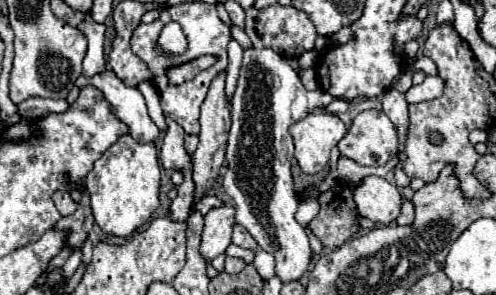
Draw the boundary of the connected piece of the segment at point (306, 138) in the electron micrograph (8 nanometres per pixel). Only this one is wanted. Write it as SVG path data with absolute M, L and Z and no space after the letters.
M326 110L310 112L306 118L290 126L294 138L294 158L306 174L316 174L324 170L334 144L342 140L346 128L336 114Z

